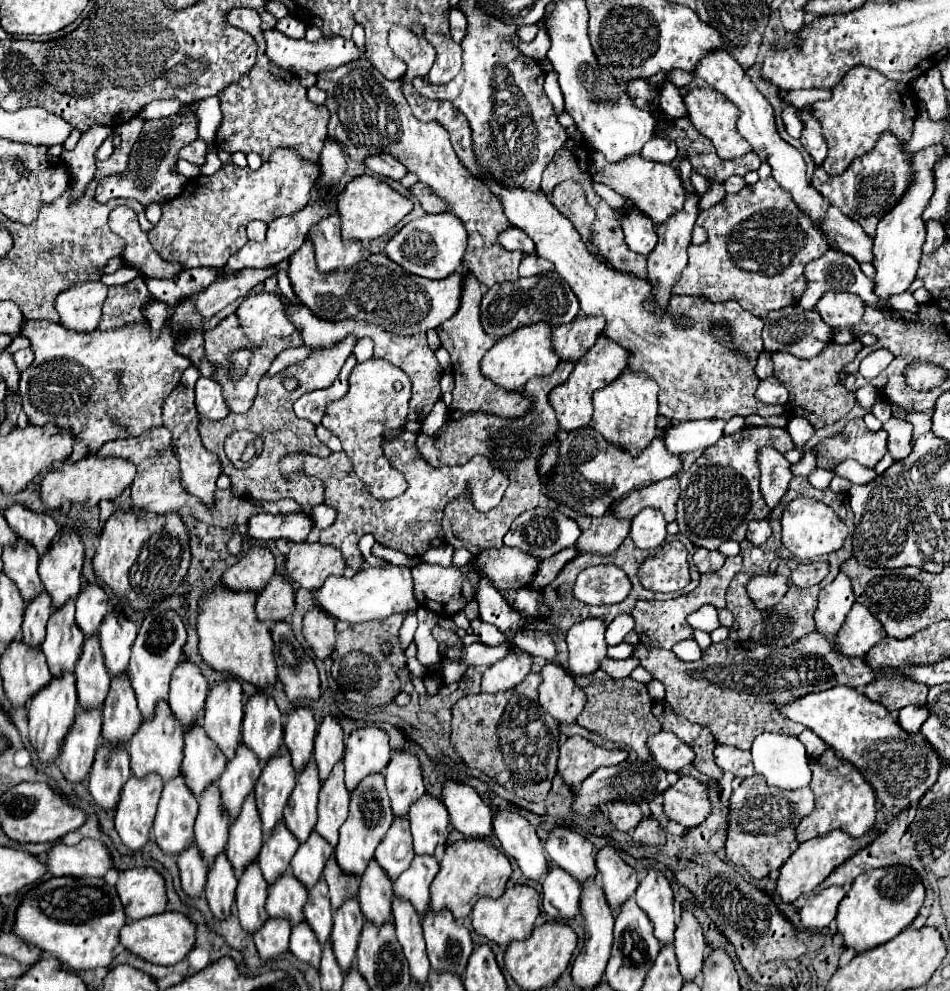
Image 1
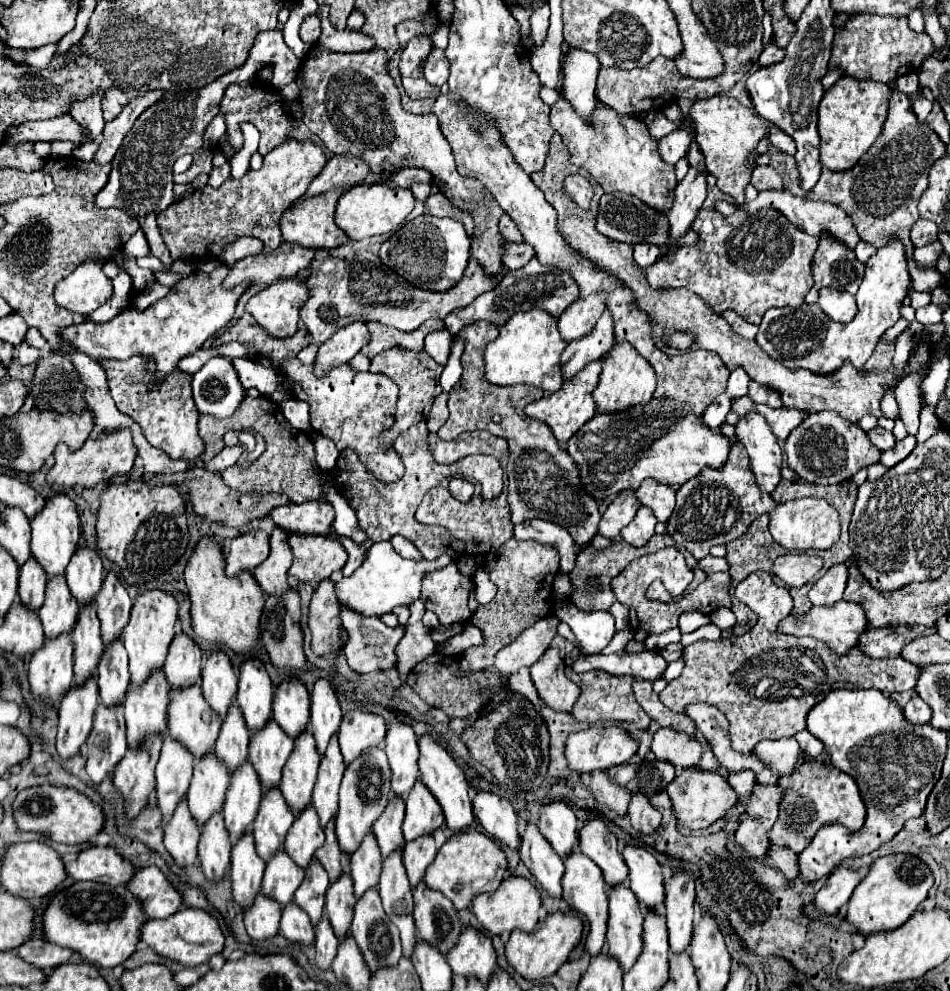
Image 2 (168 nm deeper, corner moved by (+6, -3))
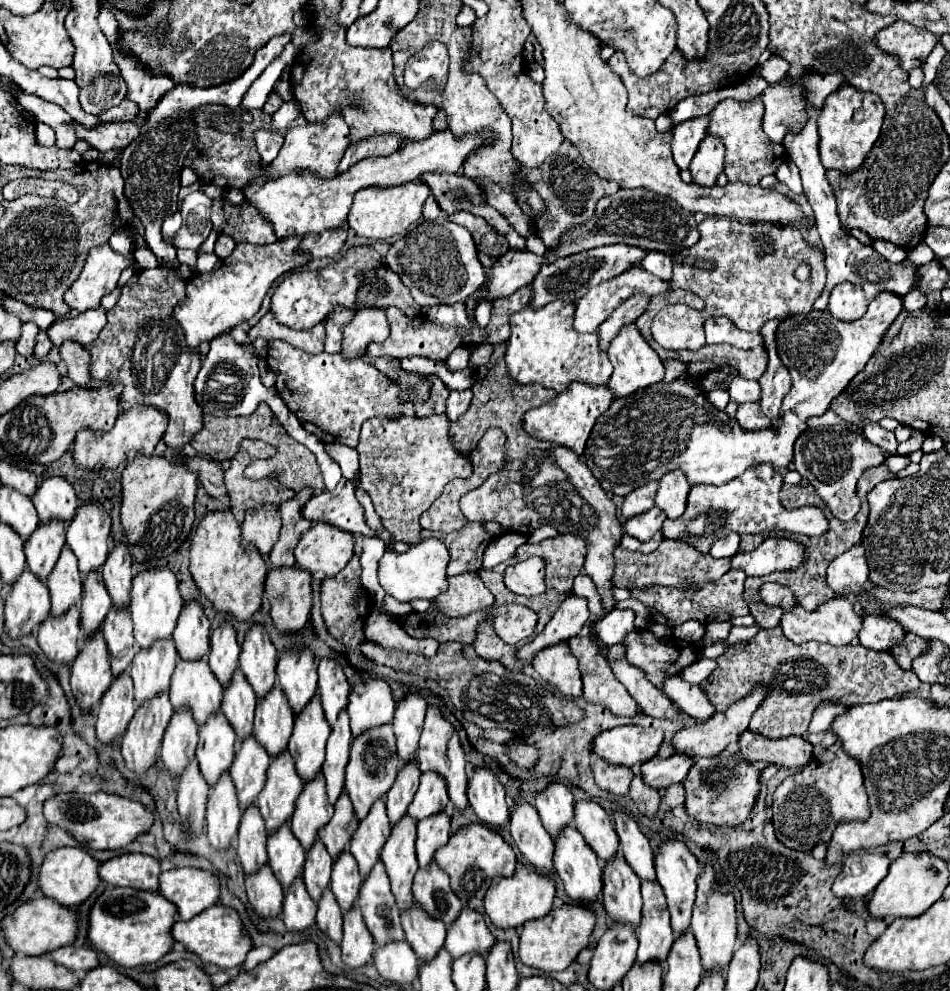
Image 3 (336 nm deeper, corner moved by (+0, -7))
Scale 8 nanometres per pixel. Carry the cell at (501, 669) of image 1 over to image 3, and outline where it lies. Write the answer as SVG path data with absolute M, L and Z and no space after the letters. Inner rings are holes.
M569 594L567 600L555 612L555 616L547 622L543 632L539 632L537 638L531 640L529 644L523 644L517 648L517 654L515 654L517 660L531 662L543 648L549 648L557 642L565 642L565 640L577 636L581 632L581 628L585 626L585 622L589 620L589 616L591 614L587 610L585 598Z

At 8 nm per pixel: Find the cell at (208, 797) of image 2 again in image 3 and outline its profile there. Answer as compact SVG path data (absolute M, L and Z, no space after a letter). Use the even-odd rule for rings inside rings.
M219 712L211 716L203 728L199 728L197 762L207 786L213 788L219 778L231 768L235 760L235 732L227 718Z

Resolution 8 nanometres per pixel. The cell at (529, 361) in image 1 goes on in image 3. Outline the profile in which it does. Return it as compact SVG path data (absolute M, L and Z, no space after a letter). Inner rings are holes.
M555 300L539 310L525 306L521 312L511 316L511 338L507 340L505 364L507 364L509 378L515 384L541 384L545 388L553 388L555 392L565 392L573 380L585 380L589 384L607 384L607 380L613 372L613 366L611 366L607 354L599 352L599 348L597 348L597 332L593 332L593 334L575 332L573 330L573 312L575 312L573 302Z

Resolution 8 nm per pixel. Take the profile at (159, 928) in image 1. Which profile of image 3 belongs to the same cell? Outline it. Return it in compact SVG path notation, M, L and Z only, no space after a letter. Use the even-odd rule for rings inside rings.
M213 904L211 908L203 910L189 922L175 922L171 928L171 936L175 942L183 944L185 950L197 954L203 964L213 964L223 970L241 966L247 952L251 950L251 940L241 926L239 914L233 908L227 908L221 904Z

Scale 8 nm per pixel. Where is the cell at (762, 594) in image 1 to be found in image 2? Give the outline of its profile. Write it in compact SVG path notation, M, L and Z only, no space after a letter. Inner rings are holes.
M769 572L749 574L743 582L737 584L735 596L737 596L737 600L745 602L753 612L757 612L759 622L753 626L753 630L743 636L731 636L727 640L725 638L715 640L715 642L699 640L699 642L691 644L689 648L685 648L683 674L679 678L671 680L659 696L667 708L673 708L677 712L683 712L685 704L689 704L689 702L707 702L707 704L717 706L729 720L731 742L733 742L733 748L737 748L739 752L749 754L753 750L753 746L761 740L779 740L783 736L793 736L793 734L805 730L805 726L807 726L805 718L807 718L809 710L815 704L819 704L831 690L877 688L885 694L893 694L893 692L911 690L917 682L919 666L913 666L907 660L901 660L901 658L877 658L875 660L875 658L865 656L857 646L851 648L847 654L837 656L827 644L823 644L821 640L815 640L815 638L809 638L809 650L805 650L805 646L807 646L805 638L781 636L777 632L777 624L779 624L779 618L785 618L793 610L793 600L791 600L789 590L785 586L779 586ZM765 678L771 680L771 686L765 692L761 692L761 696L757 696L757 686L761 680L765 682Z

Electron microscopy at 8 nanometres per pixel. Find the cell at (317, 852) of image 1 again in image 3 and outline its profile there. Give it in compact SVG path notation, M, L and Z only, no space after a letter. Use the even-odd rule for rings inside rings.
M319 774L315 780L305 784L297 800L295 814L291 818L291 830L295 838L301 842L301 846L305 848L305 852L309 852L311 846L315 844L319 830L329 824L331 812L333 806L329 804L325 794L325 780Z

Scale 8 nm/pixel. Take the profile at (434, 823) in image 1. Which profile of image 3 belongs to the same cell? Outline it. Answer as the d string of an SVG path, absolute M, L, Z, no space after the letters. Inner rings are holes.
M427 772L427 774L421 774L419 790L417 790L407 814L419 822L427 816L443 812L447 802L449 802L449 798L447 798L445 780L439 778L439 774L435 774L435 772Z

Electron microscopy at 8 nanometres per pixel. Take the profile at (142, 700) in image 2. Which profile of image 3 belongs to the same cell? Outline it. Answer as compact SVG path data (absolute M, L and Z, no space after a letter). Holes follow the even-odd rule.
M159 640L149 650L139 650L133 658L129 676L135 684L135 704L143 704L159 692L169 690L169 682L179 656L171 640Z

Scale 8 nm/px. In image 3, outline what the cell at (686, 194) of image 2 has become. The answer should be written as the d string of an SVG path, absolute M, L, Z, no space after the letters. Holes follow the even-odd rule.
M705 136L689 166L695 184L709 188L717 184L717 176L723 172L723 152L725 148L719 138Z

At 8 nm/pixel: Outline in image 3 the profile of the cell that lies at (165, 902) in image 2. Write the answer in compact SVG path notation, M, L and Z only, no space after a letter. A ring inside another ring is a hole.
M173 868L159 874L157 894L177 906L181 920L191 920L217 902L219 878L197 868Z

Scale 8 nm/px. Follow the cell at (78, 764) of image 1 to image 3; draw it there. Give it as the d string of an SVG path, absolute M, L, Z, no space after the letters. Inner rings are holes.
M99 630L89 640L85 640L79 656L71 666L71 690L83 712L97 708L111 682L113 676L109 668L109 652Z

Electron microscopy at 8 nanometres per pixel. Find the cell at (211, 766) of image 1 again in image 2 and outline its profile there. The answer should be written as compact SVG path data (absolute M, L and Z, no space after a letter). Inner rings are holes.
M193 684L187 688L171 688L169 690L169 704L167 704L167 734L181 740L181 744L185 744L187 748L191 748L195 758L201 758L205 754L209 754L213 750L213 744L219 736L219 726L221 726L221 718L217 716L217 712L213 712L201 692L201 684Z

